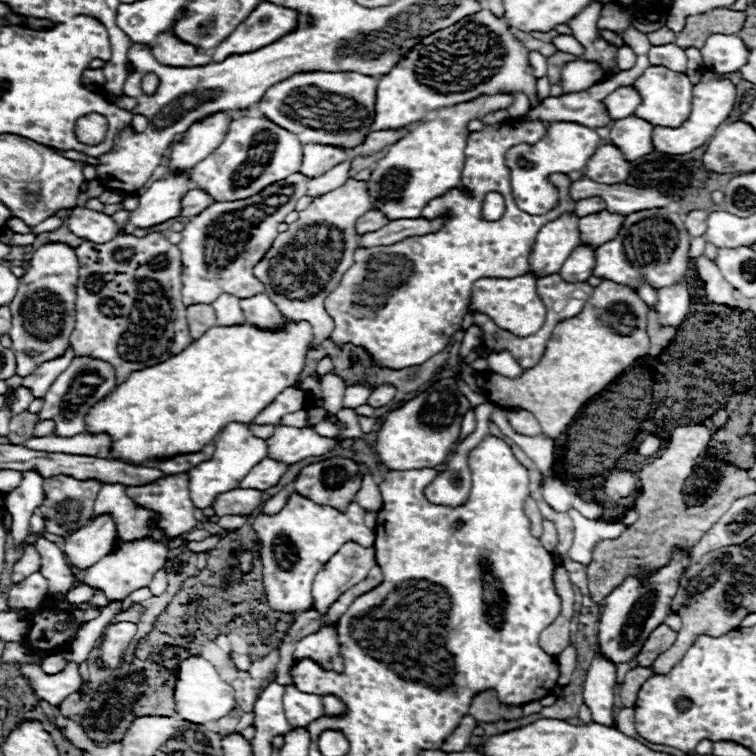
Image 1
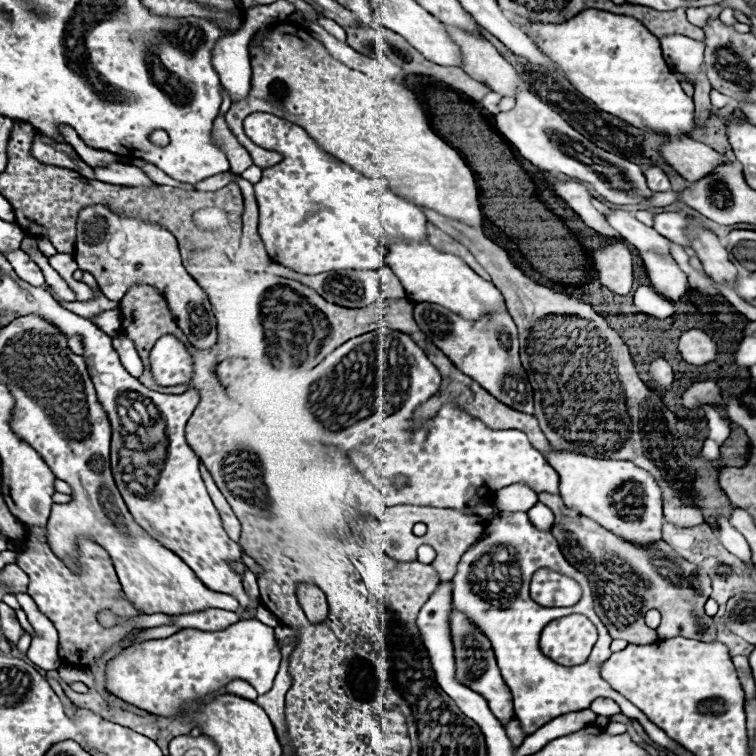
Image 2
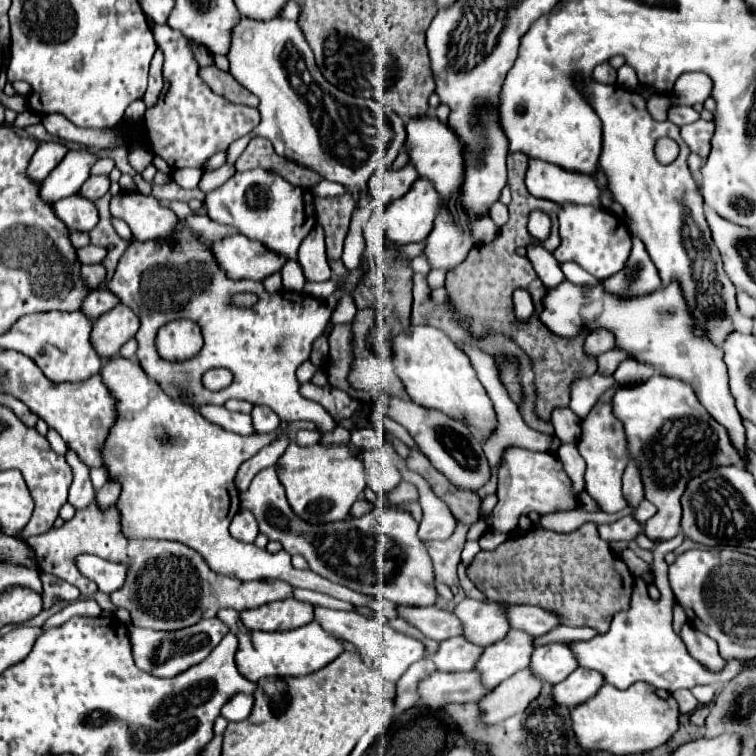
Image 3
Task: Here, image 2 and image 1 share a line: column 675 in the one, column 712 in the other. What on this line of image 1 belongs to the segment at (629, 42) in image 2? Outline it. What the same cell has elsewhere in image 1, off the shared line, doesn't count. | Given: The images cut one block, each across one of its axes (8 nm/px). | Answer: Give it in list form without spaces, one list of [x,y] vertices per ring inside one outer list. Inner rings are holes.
[[[708,74],[700,78],[700,82],[694,86],[692,90],[692,112],[690,118],[680,126],[680,128],[664,128],[664,126],[656,126],[652,132],[652,142],[654,142],[654,150],[664,152],[664,154],[686,154],[692,152],[694,148],[702,146],[708,142],[708,138],[714,136],[716,128],[730,116],[732,108],[736,102],[736,86],[724,78],[724,76],[716,76],[716,74]]]

